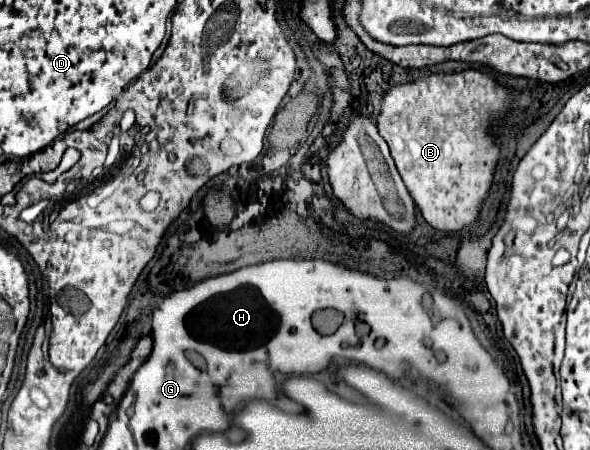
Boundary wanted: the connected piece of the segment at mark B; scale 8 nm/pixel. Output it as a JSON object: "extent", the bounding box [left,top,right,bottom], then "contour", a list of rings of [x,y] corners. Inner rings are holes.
{"extent":[377,69,533,231],"contour":[[[467,69],[461,73],[441,77],[431,75],[413,83],[395,85],[383,95],[381,109],[377,113],[379,135],[387,141],[391,157],[395,159],[409,195],[417,203],[423,219],[433,229],[461,231],[479,219],[483,199],[493,185],[494,170],[501,151],[501,140],[493,137],[490,131],[492,117],[498,117],[499,111],[509,107],[513,107],[516,113],[526,109],[533,101],[530,91],[521,92],[517,101],[509,101],[509,92],[507,87],[498,83],[493,74]]]}

